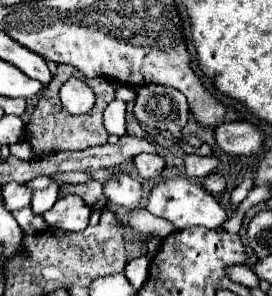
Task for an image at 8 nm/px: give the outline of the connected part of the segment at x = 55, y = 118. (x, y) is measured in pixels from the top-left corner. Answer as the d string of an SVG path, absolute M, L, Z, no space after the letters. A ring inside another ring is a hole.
M59 65L57 67L57 75L53 77L53 81L39 95L39 103L37 103L37 107L35 107L33 115L31 115L29 125L27 125L27 141L33 145L33 149L37 153L63 151L63 149L87 149L87 147L95 147L95 145L105 145L109 133L103 127L103 111L113 99L115 99L115 89L111 85L107 85L107 81L103 77L87 78L77 68L71 67L71 65ZM73 76L85 81L95 93L95 105L93 105L93 109L87 115L79 115L79 117L69 115L61 107L61 103L57 99L59 87Z

